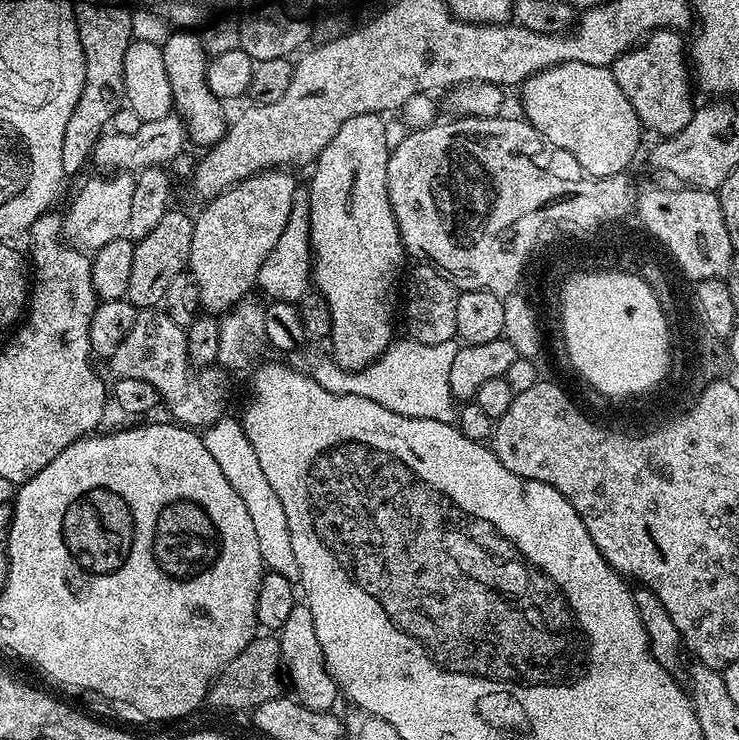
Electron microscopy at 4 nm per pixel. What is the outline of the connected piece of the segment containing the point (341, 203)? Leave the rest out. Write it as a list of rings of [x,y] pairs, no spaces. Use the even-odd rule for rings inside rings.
[[[358,114],[354,118],[350,118],[342,126],[342,130],[338,130],[338,134],[334,134],[334,138],[327,146],[320,151],[320,155],[316,157],[311,165],[312,181],[306,184],[306,191],[309,198],[309,242],[311,244],[311,283],[314,285],[315,291],[319,292],[322,298],[326,298],[326,306],[330,306],[330,318],[332,319],[332,334],[330,343],[330,355],[332,359],[338,362],[338,366],[342,366],[351,372],[362,370],[366,366],[370,366],[379,358],[389,344],[394,339],[392,333],[392,319],[398,316],[398,300],[396,304],[396,287],[401,287],[404,272],[404,260],[406,261],[406,253],[404,251],[404,243],[400,237],[398,230],[398,222],[394,218],[394,210],[390,206],[390,198],[388,197],[388,183],[386,182],[386,166],[388,165],[388,154],[390,151],[390,140],[388,144],[388,128],[383,124],[381,117],[377,114]]]

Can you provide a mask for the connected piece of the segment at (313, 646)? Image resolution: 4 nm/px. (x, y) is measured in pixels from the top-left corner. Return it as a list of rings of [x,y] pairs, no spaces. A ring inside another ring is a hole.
[[[297,602],[294,610],[286,617],[286,622],[278,633],[280,641],[280,658],[286,680],[292,683],[291,691],[295,699],[302,705],[315,712],[332,712],[335,709],[338,689],[332,681],[332,675],[322,654],[322,646],[318,642],[318,630],[314,630],[314,614],[310,614],[310,606]]]

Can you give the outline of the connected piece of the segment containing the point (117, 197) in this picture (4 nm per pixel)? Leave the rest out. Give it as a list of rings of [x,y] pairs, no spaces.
[[[129,173],[96,174],[76,192],[68,213],[62,216],[62,235],[78,252],[94,254],[106,242],[125,235],[130,222],[130,201],[134,199],[134,179]]]

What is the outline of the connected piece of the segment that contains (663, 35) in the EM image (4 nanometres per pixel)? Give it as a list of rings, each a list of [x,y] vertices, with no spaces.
[[[659,28],[656,32],[648,33],[646,39],[639,46],[630,48],[622,53],[617,60],[610,65],[614,82],[626,94],[630,106],[634,106],[634,114],[638,114],[641,125],[652,132],[657,132],[657,137],[667,138],[678,134],[686,122],[690,122],[694,111],[692,104],[693,81],[690,79],[690,64],[686,59],[686,40],[683,40],[679,31],[670,28]]]

